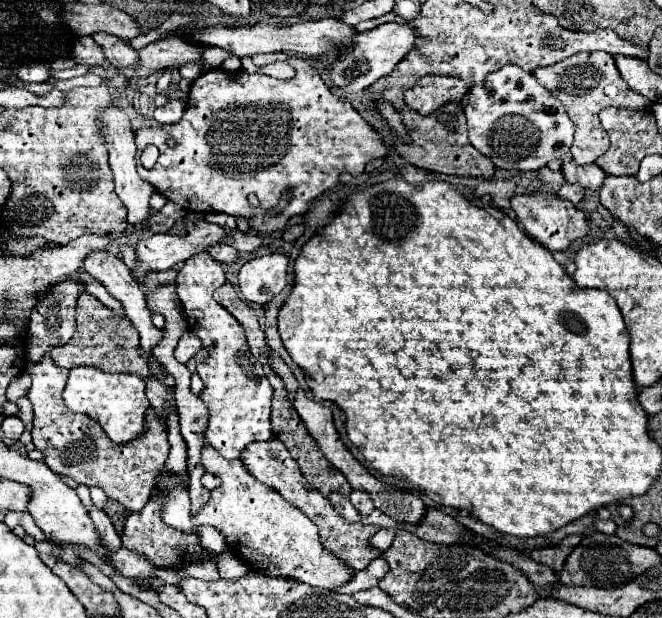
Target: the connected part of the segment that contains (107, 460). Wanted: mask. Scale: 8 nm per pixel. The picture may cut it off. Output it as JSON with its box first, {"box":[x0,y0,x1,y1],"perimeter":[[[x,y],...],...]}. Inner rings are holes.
{"box":[28,355,168,511],"perimeter":[[[46,355],[40,363],[30,365],[32,387],[28,391],[28,399],[34,405],[34,447],[44,453],[44,463],[58,475],[66,475],[76,483],[100,487],[110,499],[116,499],[130,511],[138,511],[146,505],[152,495],[156,475],[168,457],[168,439],[166,427],[158,417],[154,417],[154,409],[150,409],[146,417],[146,437],[134,441],[130,445],[118,447],[110,445],[110,439],[102,433],[102,427],[82,413],[74,413],[64,405],[62,391],[66,387],[68,371],[58,369],[52,363],[52,357]]]}

